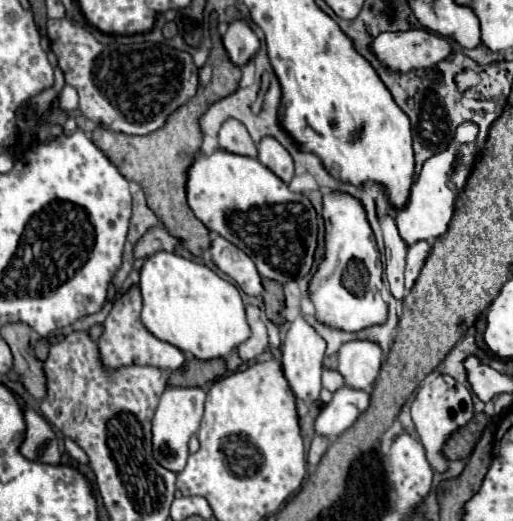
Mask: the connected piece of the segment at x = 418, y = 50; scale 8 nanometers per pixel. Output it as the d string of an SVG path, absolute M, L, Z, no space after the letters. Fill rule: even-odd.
M426 29L384 31L370 43L370 51L388 71L428 69L452 51L450 43Z

